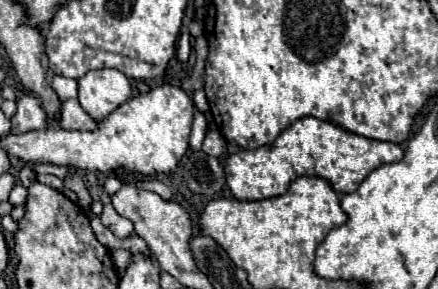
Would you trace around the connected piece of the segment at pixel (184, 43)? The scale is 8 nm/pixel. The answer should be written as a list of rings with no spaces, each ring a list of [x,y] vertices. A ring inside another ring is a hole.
[[[184,32],[180,35],[176,56],[182,63],[187,63],[191,52],[190,34]]]

